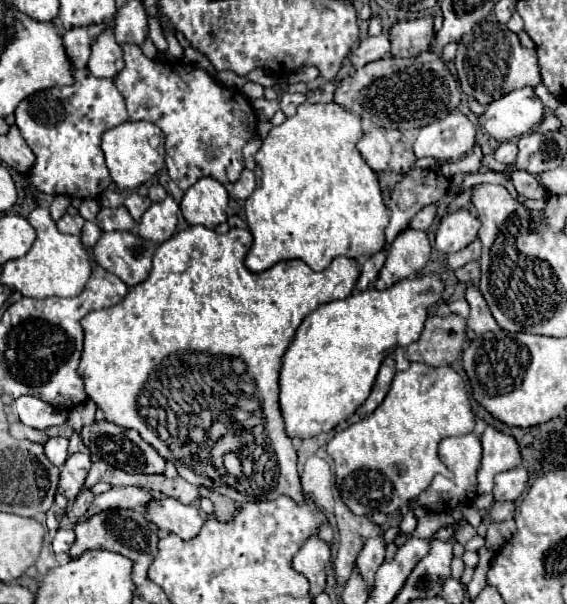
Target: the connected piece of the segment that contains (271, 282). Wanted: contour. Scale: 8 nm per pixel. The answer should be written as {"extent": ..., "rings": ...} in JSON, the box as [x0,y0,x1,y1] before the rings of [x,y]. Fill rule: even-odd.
{"extent":[79,225,359,505],"rings":[[[193,225],[193,227],[187,227],[179,233],[175,233],[171,239],[167,239],[165,243],[159,245],[155,257],[153,257],[153,269],[151,269],[151,275],[129,289],[127,297],[113,305],[113,307],[107,307],[107,309],[99,309],[99,311],[91,311],[89,315],[85,315],[81,319],[81,325],[85,329],[85,349],[83,349],[83,355],[81,355],[81,363],[79,363],[79,375],[83,377],[85,381],[85,391],[87,395],[97,403],[99,409],[103,409],[105,413],[105,419],[119,425],[119,427],[125,427],[125,429],[137,429],[139,435],[157,449],[157,453],[163,457],[163,459],[169,459],[173,461],[173,455],[169,451],[169,445],[167,441],[159,435],[159,431],[167,431],[165,429],[165,423],[167,423],[167,411],[169,411],[169,397],[171,399],[179,399],[179,397],[185,397],[189,401],[199,401],[203,393],[199,391],[211,391],[209,393],[209,401],[211,401],[211,395],[217,395],[221,397],[221,401],[229,407],[235,407],[239,403],[239,399],[245,399],[245,407],[251,407],[253,411],[251,413],[257,413],[259,411],[259,417],[263,421],[263,425],[267,425],[267,447],[263,447],[263,467],[259,465],[259,485],[253,483],[253,489],[249,491],[237,491],[229,485],[219,485],[219,487],[211,487],[211,491],[217,491],[217,493],[223,493],[227,497],[231,497],[233,501],[237,503],[249,503],[249,501],[273,501],[277,499],[279,495],[287,495],[291,497],[293,501],[297,501],[297,505],[303,505],[307,499],[305,499],[305,493],[301,489],[301,481],[299,481],[299,473],[297,473],[297,451],[293,447],[293,441],[291,437],[285,433],[285,421],[283,421],[283,415],[281,415],[281,409],[279,409],[279,371],[281,371],[281,361],[283,361],[283,355],[287,351],[287,347],[291,345],[293,341],[293,335],[299,327],[299,323],[321,303],[327,303],[327,301],[333,301],[333,299],[345,299],[353,293],[355,289],[355,283],[357,283],[357,277],[359,277],[359,265],[355,259],[351,257],[335,257],[333,263],[325,269],[325,271],[313,271],[305,261],[301,259],[291,259],[291,261],[279,261],[277,265],[273,265],[271,269],[267,271],[261,271],[261,273],[251,273],[247,267],[245,267],[245,257],[247,257],[247,249],[251,247],[253,243],[253,235],[249,233],[249,229],[241,229],[241,227],[233,227],[229,229],[229,233],[225,235],[219,235],[207,227],[201,227],[201,225]],[[269,445],[275,453],[275,461],[277,461],[277,467],[279,471],[269,471]]]}

